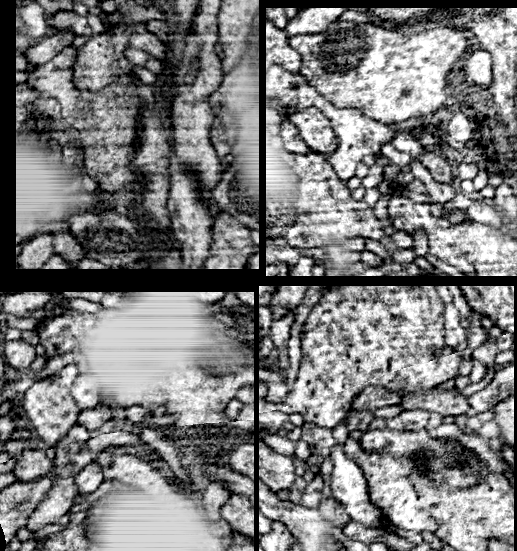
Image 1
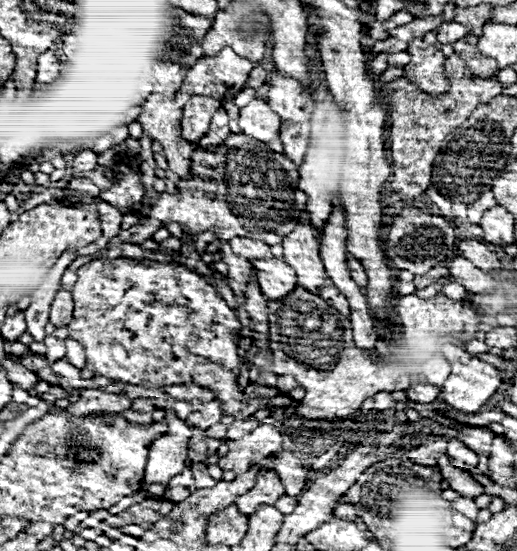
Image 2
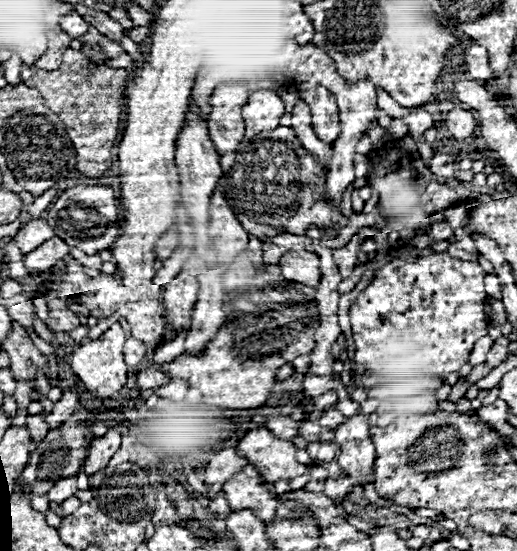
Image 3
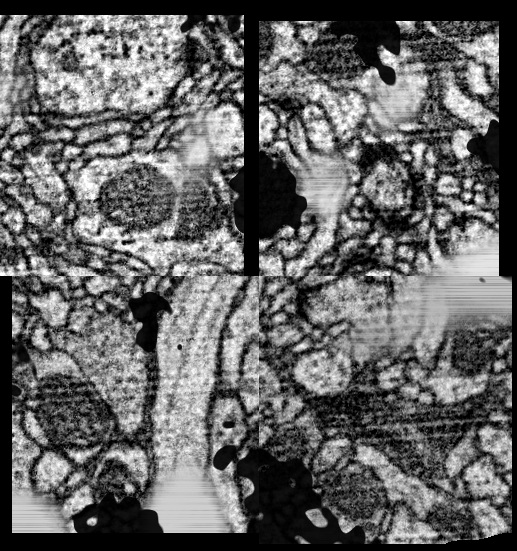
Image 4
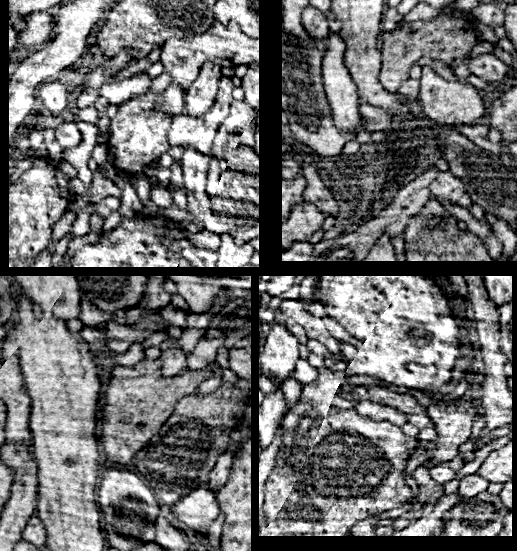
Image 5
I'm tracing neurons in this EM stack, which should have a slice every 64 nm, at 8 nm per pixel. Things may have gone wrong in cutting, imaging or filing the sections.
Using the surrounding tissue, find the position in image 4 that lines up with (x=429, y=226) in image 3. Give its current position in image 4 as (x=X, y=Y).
(x=388, y=248)

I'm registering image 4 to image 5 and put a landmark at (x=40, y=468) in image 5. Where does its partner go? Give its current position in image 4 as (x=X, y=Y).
(x=204, y=440)

